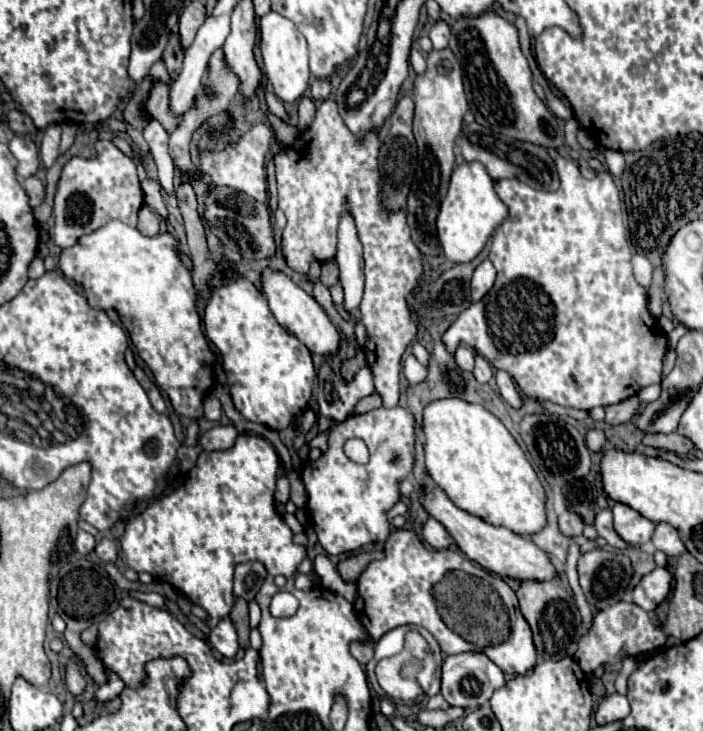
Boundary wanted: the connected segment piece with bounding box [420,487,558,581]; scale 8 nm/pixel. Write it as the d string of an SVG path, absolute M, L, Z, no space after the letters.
M436 487L432 491L424 489L420 501L422 501L424 509L448 529L448 533L454 537L456 545L466 553L466 557L480 563L484 569L494 571L502 577L516 579L516 581L552 581L554 577L558 577L558 571L546 551L542 551L530 539L524 539L506 527L494 527L494 525L482 521L480 517L474 517L474 515L458 509L440 487Z

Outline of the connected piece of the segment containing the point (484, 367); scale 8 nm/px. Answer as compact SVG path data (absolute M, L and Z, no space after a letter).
M476 355L474 377L476 377L480 383L488 383L488 381L494 377L494 369L492 369L492 365L490 365L482 355Z

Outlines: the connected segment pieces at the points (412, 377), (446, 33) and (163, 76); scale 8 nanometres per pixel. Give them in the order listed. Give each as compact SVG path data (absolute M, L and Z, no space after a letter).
M408 355L408 357L404 359L404 375L406 375L406 379L410 381L410 385L418 385L418 383L422 383L422 381L426 379L428 371L426 371L424 365L420 365L420 363L416 361L414 355Z
M438 21L430 29L430 39L432 39L434 49L446 49L448 47L448 39L450 39L450 27L444 21Z
M162 60L156 62L150 69L150 76L152 81L162 81L167 83L170 80L170 76L165 68Z

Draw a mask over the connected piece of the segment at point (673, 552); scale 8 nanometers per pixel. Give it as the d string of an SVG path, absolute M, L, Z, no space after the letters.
M658 523L656 531L652 535L652 543L658 551L664 551L670 557L678 557L686 551L684 543L680 541L680 535L674 527L670 527L668 523Z

